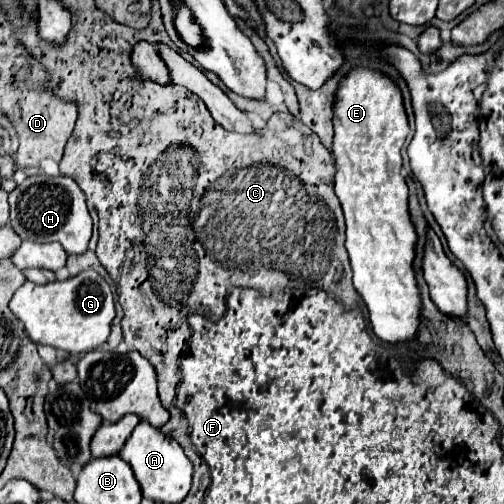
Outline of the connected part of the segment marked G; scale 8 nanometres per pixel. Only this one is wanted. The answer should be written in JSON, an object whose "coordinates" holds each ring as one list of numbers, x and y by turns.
{"coordinates":[[83,272,69,280,55,280,43,286,27,280,15,290,9,310,25,324,25,330,35,344,53,346,69,354,97,350,109,338,111,320,115,318,113,292,97,272]]}

